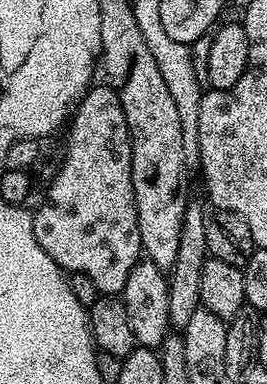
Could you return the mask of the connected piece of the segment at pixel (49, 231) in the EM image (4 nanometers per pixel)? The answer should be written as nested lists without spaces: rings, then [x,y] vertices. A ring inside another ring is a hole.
[[[111,86],[96,87],[89,87],[71,113],[72,126],[68,130],[68,149],[64,152],[64,161],[40,209],[32,212],[32,221],[38,246],[50,254],[52,261],[61,270],[68,274],[82,274],[94,282],[97,293],[114,296],[123,293],[126,278],[130,278],[130,270],[134,270],[141,259],[142,249],[132,189],[132,142],[128,138],[128,123],[120,100],[116,97],[116,89]]]

